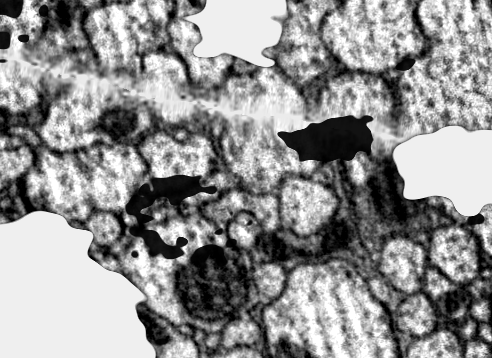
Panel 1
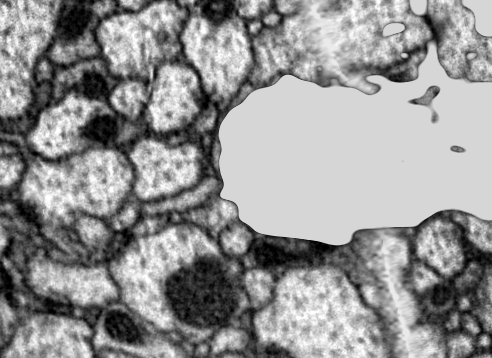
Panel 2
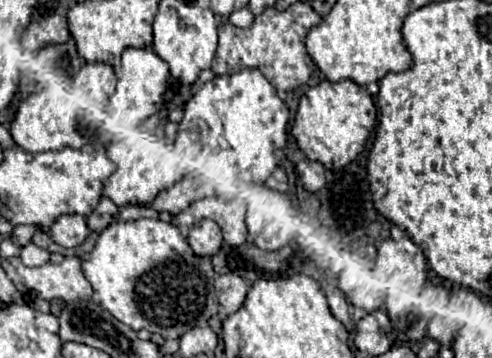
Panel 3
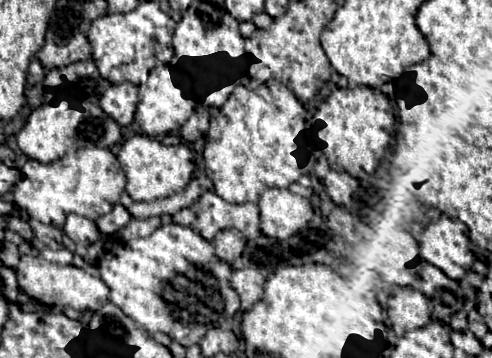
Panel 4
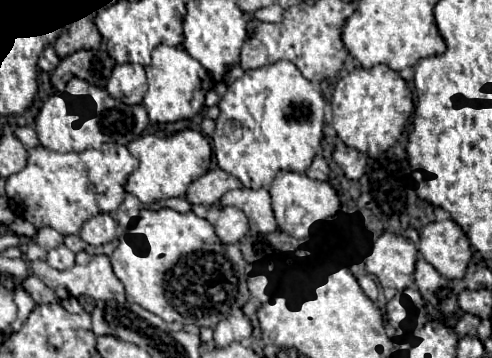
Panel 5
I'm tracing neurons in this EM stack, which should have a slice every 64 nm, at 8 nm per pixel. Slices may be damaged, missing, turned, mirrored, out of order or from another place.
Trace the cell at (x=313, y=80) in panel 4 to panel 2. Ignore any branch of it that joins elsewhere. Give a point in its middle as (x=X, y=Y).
(x=303, y=46)

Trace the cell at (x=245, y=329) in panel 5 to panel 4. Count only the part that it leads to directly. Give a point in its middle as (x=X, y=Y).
(x=222, y=341)

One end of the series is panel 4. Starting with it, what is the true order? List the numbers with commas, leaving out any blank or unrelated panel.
4, 2, 1, 3, 5

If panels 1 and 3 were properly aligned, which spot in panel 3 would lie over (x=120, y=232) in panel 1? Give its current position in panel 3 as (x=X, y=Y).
(x=82, y=234)

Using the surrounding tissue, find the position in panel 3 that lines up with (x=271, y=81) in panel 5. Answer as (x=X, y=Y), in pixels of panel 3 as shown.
(x=239, y=86)

